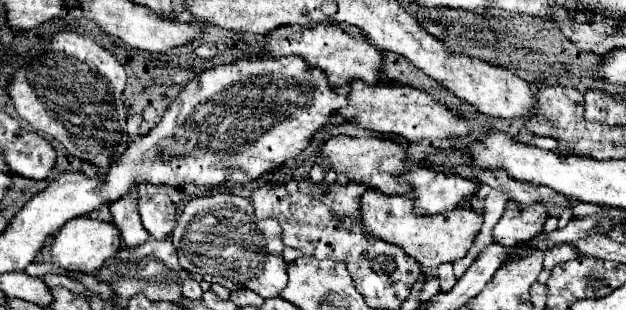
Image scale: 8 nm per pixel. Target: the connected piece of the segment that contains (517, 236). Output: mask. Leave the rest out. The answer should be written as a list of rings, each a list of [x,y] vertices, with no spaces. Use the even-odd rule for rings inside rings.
[[[512,200],[506,204],[502,218],[494,226],[494,242],[516,246],[532,240],[542,232],[542,226],[548,218],[544,204],[534,204],[532,208],[520,210]]]

